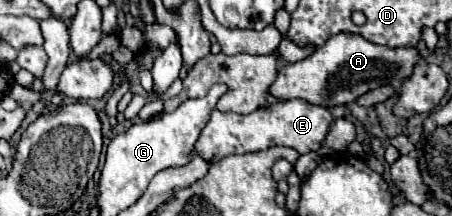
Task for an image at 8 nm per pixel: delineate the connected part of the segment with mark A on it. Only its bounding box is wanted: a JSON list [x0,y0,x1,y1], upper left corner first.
[270,33,420,107]

